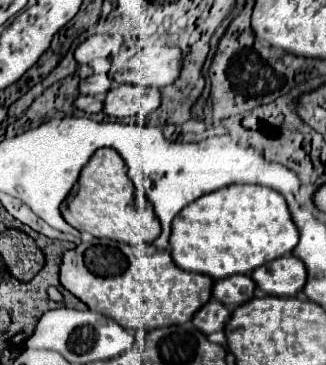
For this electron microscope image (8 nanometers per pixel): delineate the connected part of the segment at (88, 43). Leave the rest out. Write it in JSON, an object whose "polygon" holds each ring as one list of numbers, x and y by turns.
{"polygon":[[108,34,104,36,90,36,86,38,76,50,74,50,74,60,78,64,88,64,94,58,108,58,112,52,112,38]]}

